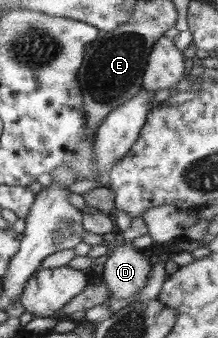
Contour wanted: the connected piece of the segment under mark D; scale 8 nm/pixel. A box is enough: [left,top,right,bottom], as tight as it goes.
[100,241,153,300]

